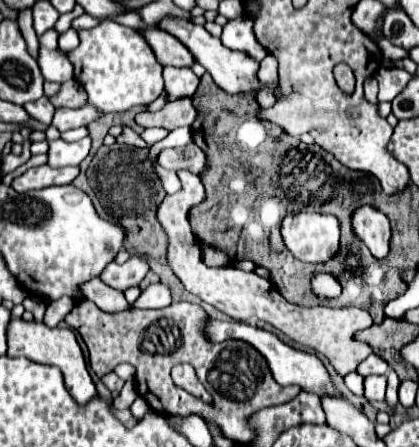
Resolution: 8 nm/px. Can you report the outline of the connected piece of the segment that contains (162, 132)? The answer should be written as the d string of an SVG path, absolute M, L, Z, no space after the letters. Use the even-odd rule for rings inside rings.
M146 128L140 136L148 146L151 146L153 143L164 139L168 133L169 131L164 128Z

